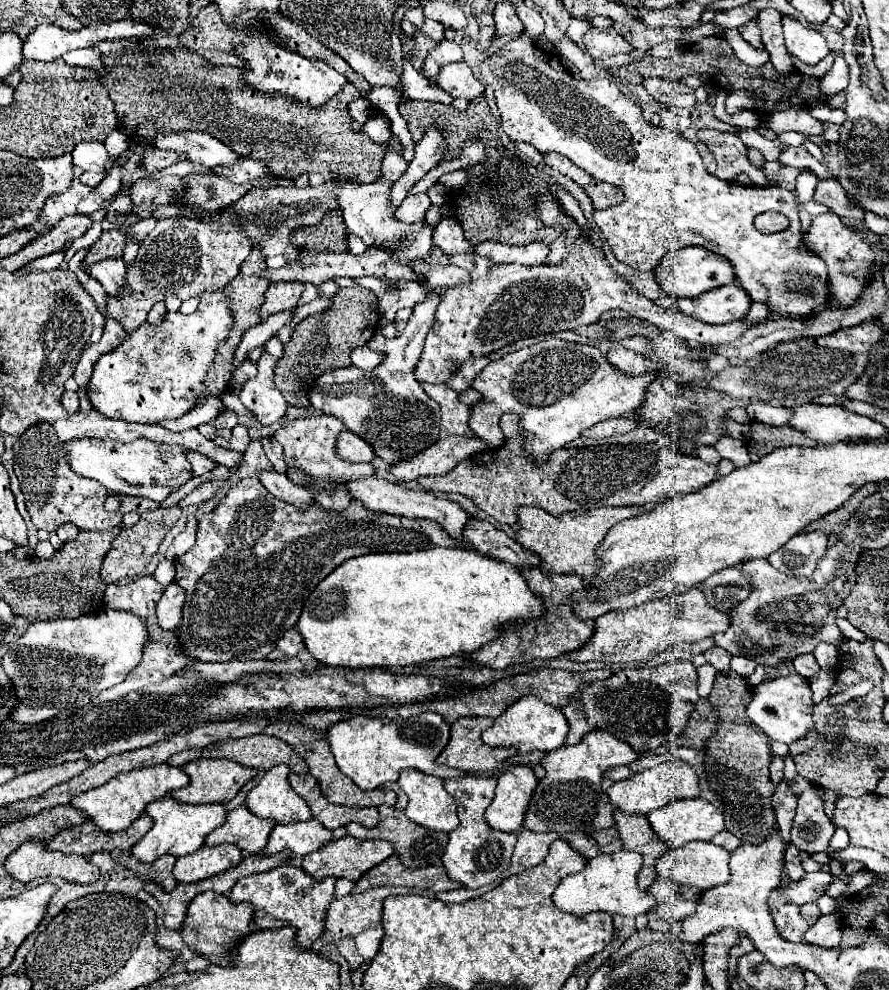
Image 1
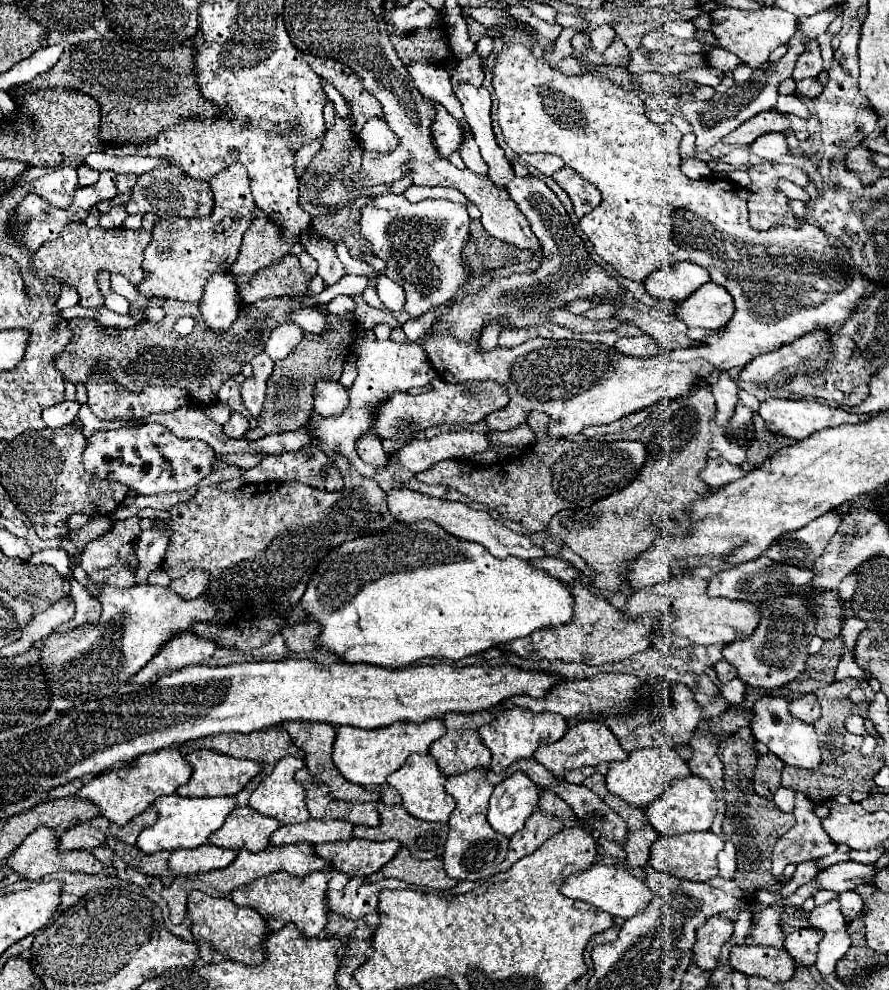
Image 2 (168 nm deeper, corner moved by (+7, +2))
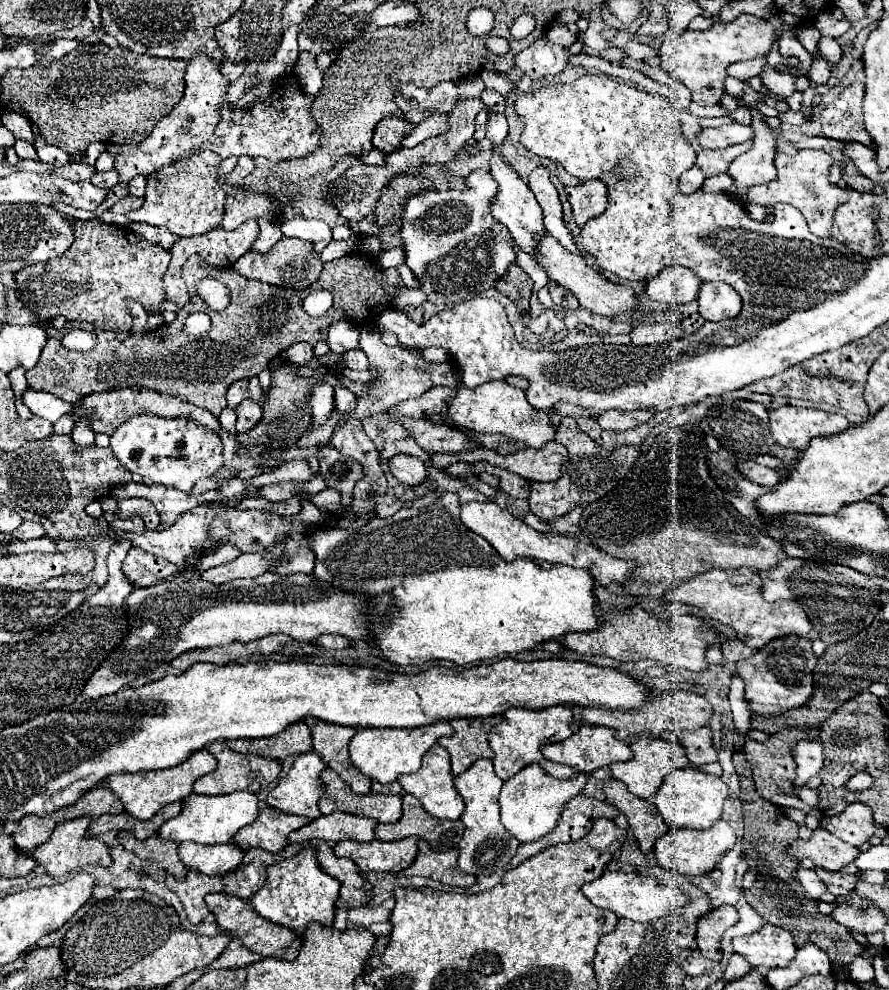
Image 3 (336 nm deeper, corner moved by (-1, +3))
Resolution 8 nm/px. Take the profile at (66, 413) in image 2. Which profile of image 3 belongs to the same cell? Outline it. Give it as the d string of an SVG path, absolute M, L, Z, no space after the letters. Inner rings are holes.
M64 414L56 424L54 424L54 434L70 434L74 428L74 416Z

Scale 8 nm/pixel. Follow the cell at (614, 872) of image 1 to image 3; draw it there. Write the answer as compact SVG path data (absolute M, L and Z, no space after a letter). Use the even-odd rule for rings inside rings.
M606 870L598 880L584 884L582 892L594 906L612 910L620 918L638 920L638 922L658 920L658 918L662 918L666 914L672 914L674 910L680 910L690 900L686 890L662 886L658 882L658 878L652 878L652 876L642 874L642 872L626 874L626 872L610 872L610 870Z

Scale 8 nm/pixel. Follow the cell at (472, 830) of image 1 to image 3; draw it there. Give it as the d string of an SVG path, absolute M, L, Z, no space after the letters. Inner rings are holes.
M480 758L476 760L466 772L458 774L454 778L456 790L466 802L466 808L462 812L462 822L466 826L464 838L460 842L460 856L458 856L458 866L466 874L474 876L490 876L500 868L506 868L512 856L516 854L518 840L502 826L500 822L500 806L498 806L498 794L502 788L502 780L494 774L492 770L492 760Z

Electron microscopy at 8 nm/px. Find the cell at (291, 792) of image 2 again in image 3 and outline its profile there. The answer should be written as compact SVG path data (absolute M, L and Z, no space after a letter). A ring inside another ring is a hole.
M312 750L296 758L288 776L268 794L266 802L286 814L318 818L318 800L324 794L320 772L326 770L324 760Z

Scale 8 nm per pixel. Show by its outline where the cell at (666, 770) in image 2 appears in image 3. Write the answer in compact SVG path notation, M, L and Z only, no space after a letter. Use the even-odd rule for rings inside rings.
M642 736L638 738L638 742L630 744L632 752L634 752L634 758L628 760L628 762L616 762L610 766L612 770L612 778L620 780L626 784L626 788L638 796L638 798L644 798L644 800L650 800L656 790L660 788L662 780L676 768L686 768L690 762L686 758L686 752L684 752L684 746L678 742L678 740L664 740L660 736Z

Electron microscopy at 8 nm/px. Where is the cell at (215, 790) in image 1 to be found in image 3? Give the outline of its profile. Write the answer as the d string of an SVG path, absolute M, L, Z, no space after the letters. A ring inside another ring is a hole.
M212 742L208 746L208 752L218 760L218 766L214 772L196 780L196 784L194 784L196 794L216 796L216 794L230 794L236 790L250 790L256 794L258 790L266 788L272 780L276 780L282 770L282 764L278 760L268 760L268 758L254 756L254 754L238 754L238 752L230 750L226 746L226 742ZM254 784L256 784L256 788L254 788Z

